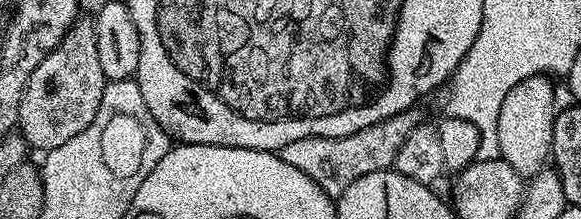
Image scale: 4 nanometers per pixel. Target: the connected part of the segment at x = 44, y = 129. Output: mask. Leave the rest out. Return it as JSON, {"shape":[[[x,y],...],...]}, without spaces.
{"shape":[[[78,16],[55,47],[55,51],[48,53],[43,59],[43,63],[39,63],[39,67],[35,67],[35,71],[31,71],[29,82],[25,85],[21,96],[16,123],[20,136],[24,137],[26,146],[30,150],[48,151],[59,147],[62,141],[75,139],[75,135],[79,135],[79,131],[87,131],[87,127],[91,127],[91,123],[99,111],[99,103],[103,103],[103,91],[107,82],[103,75],[103,66],[99,64],[99,47],[95,43],[93,23],[92,16]]]}

